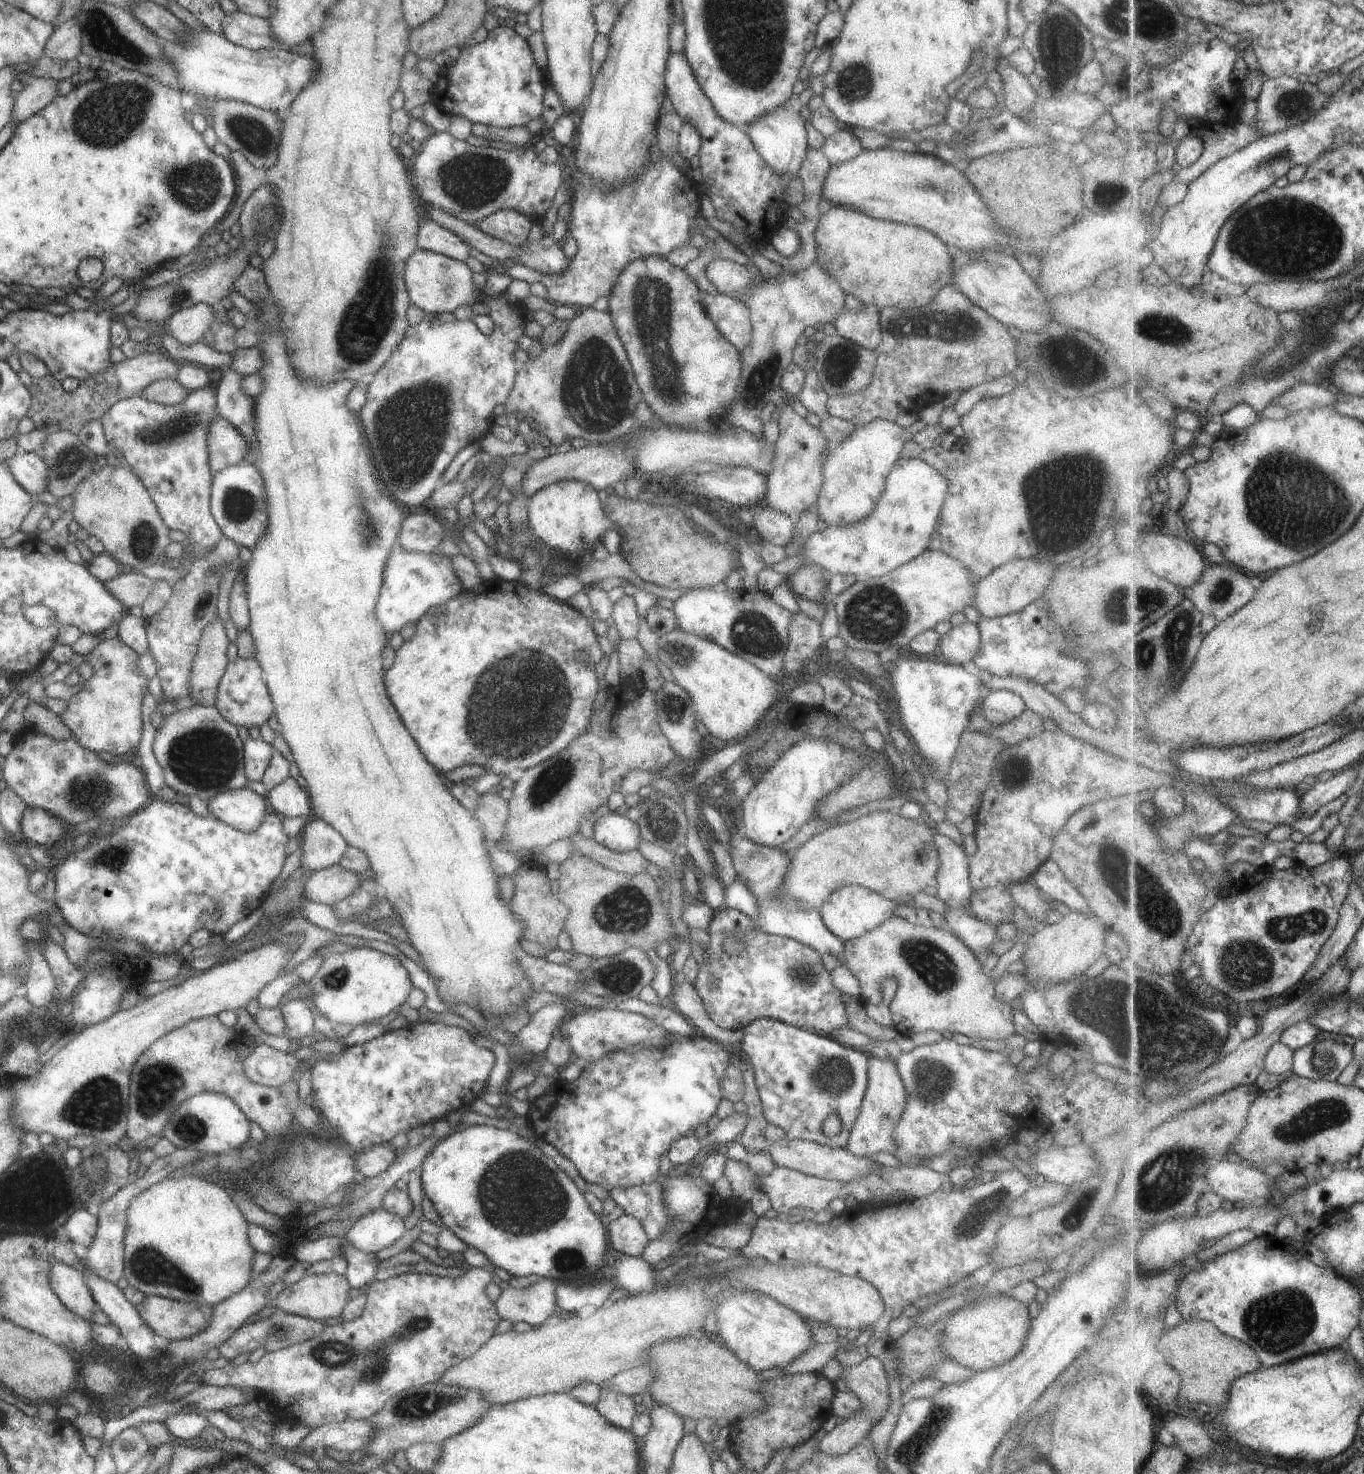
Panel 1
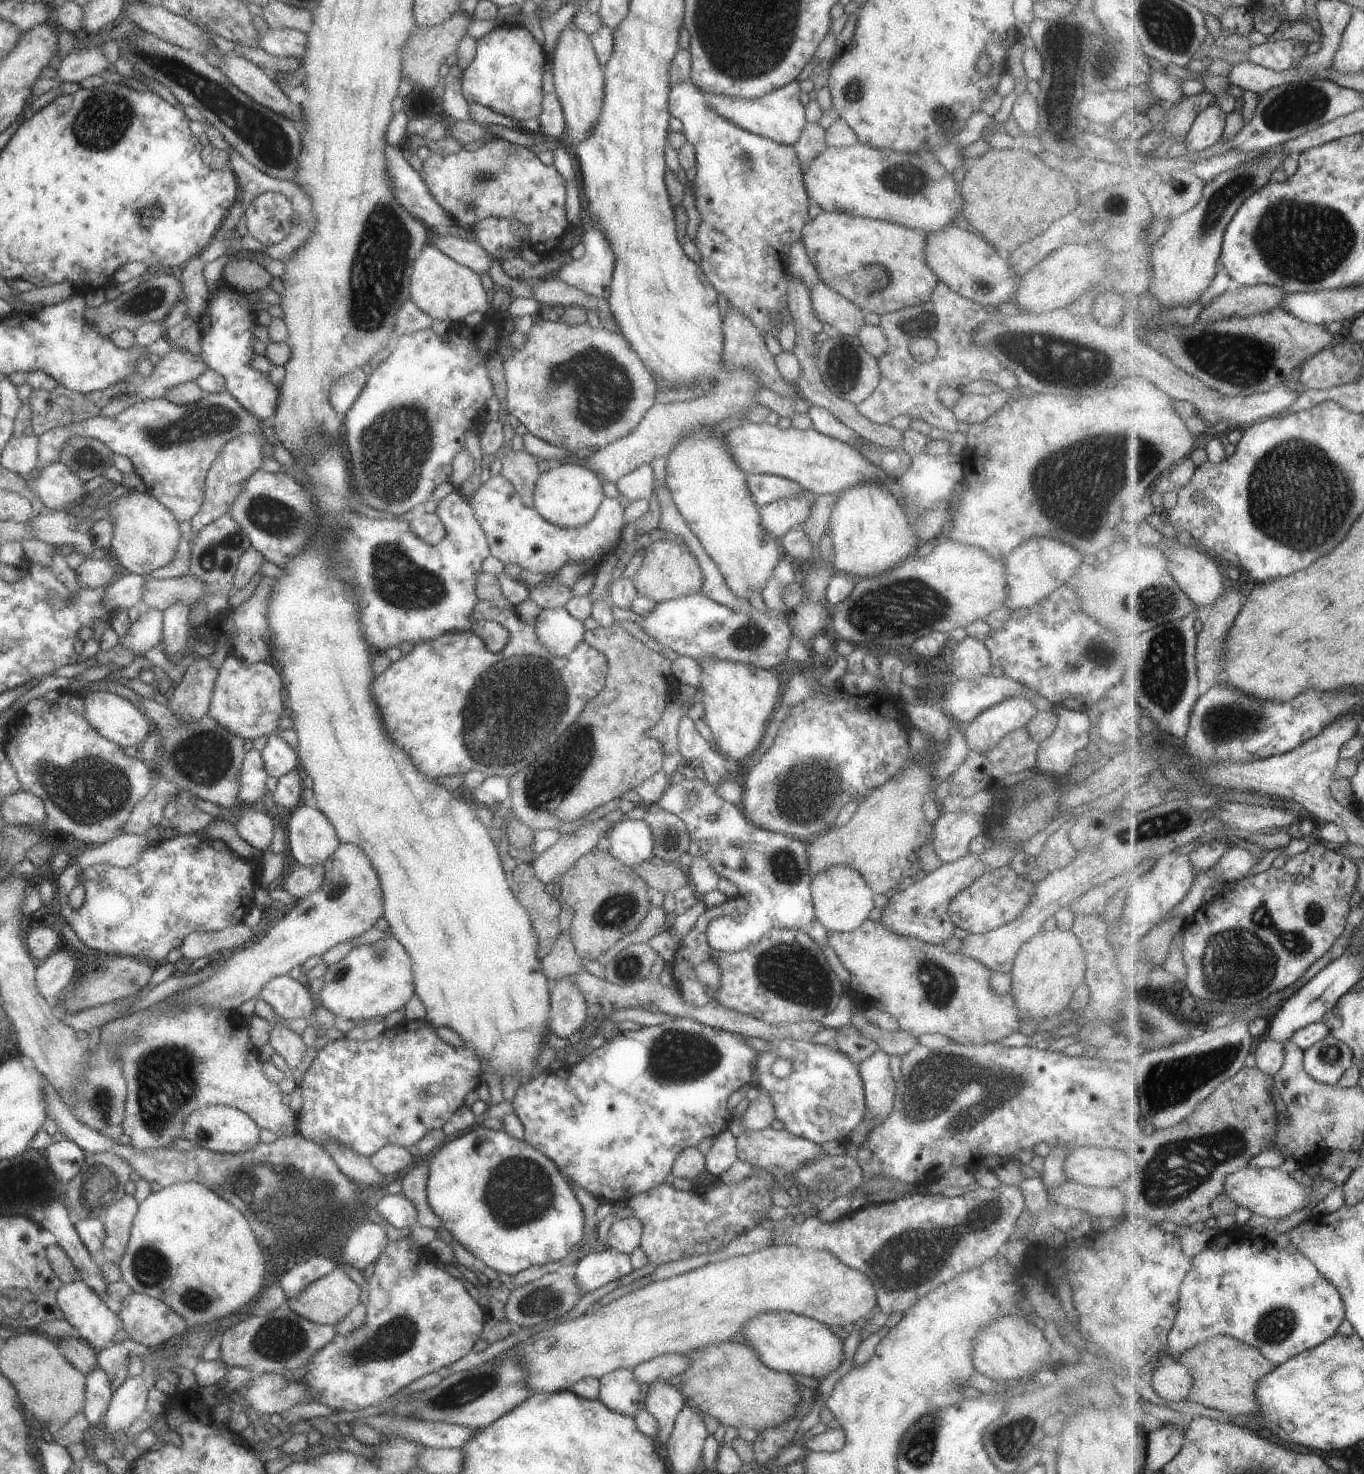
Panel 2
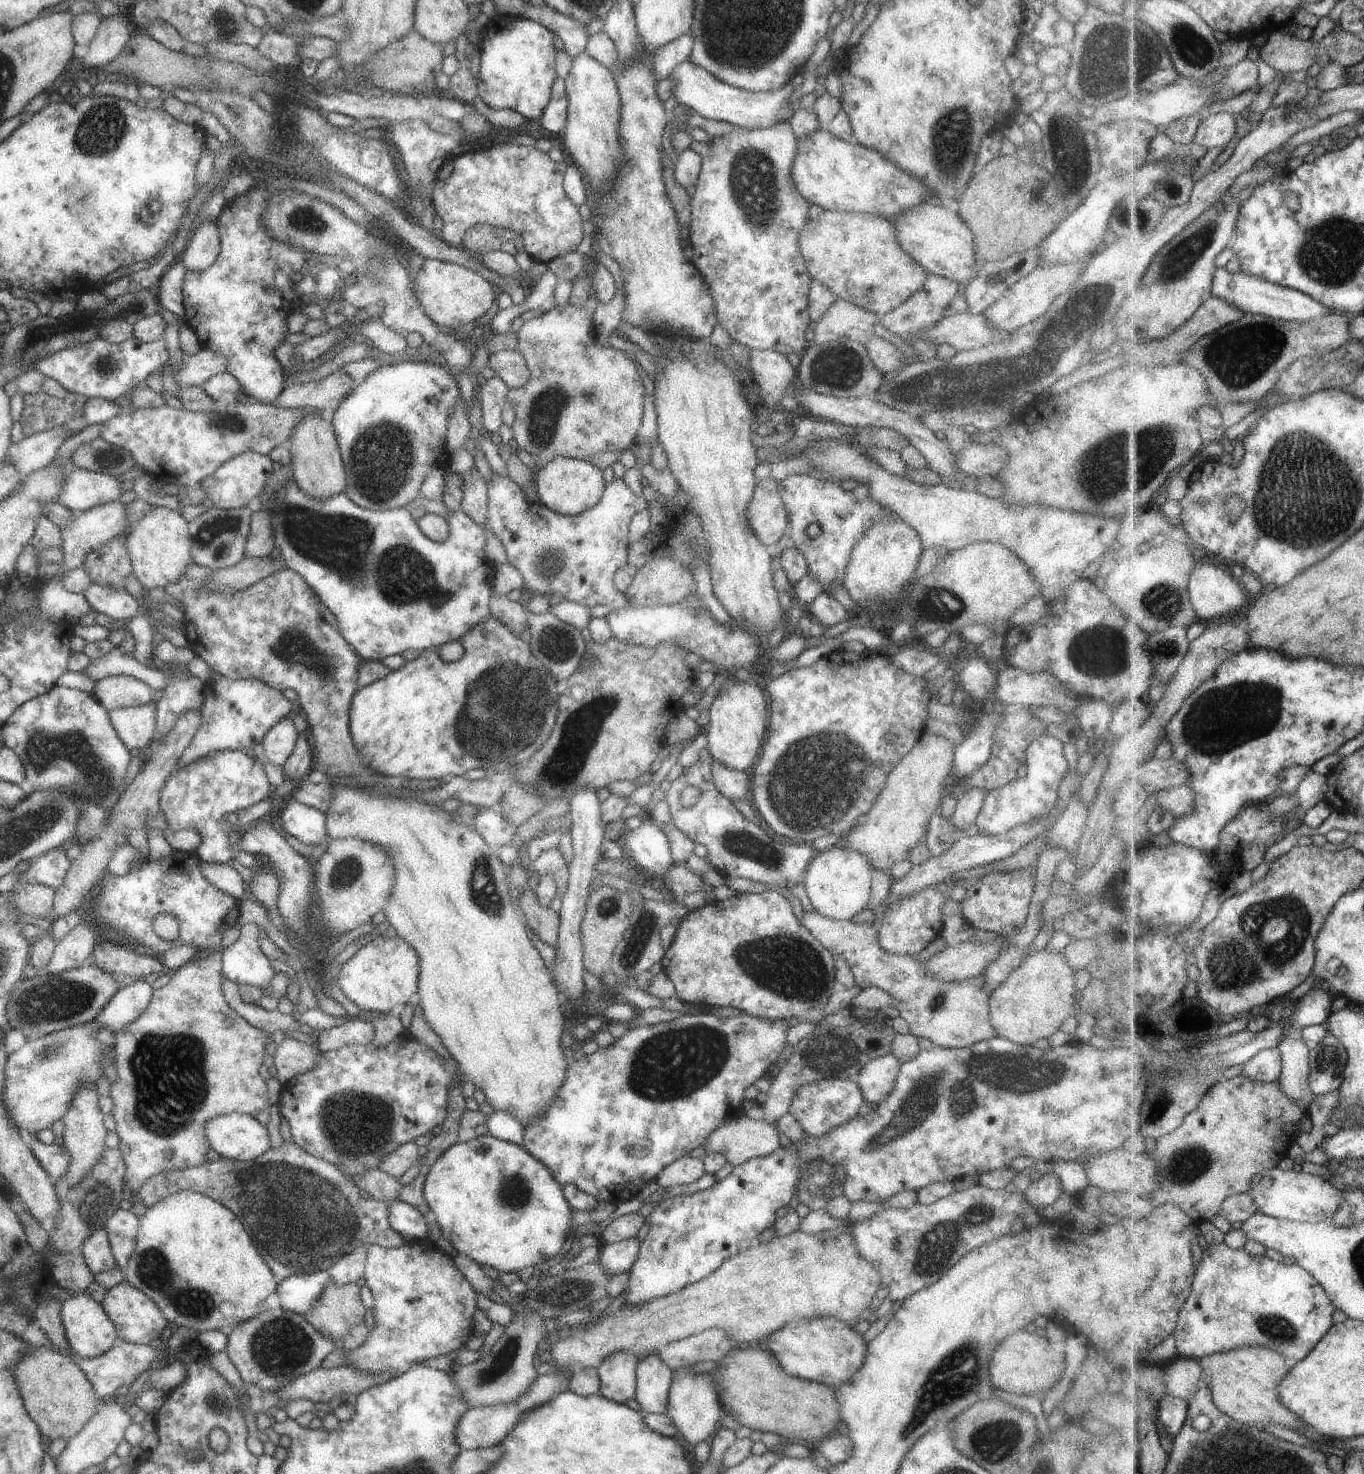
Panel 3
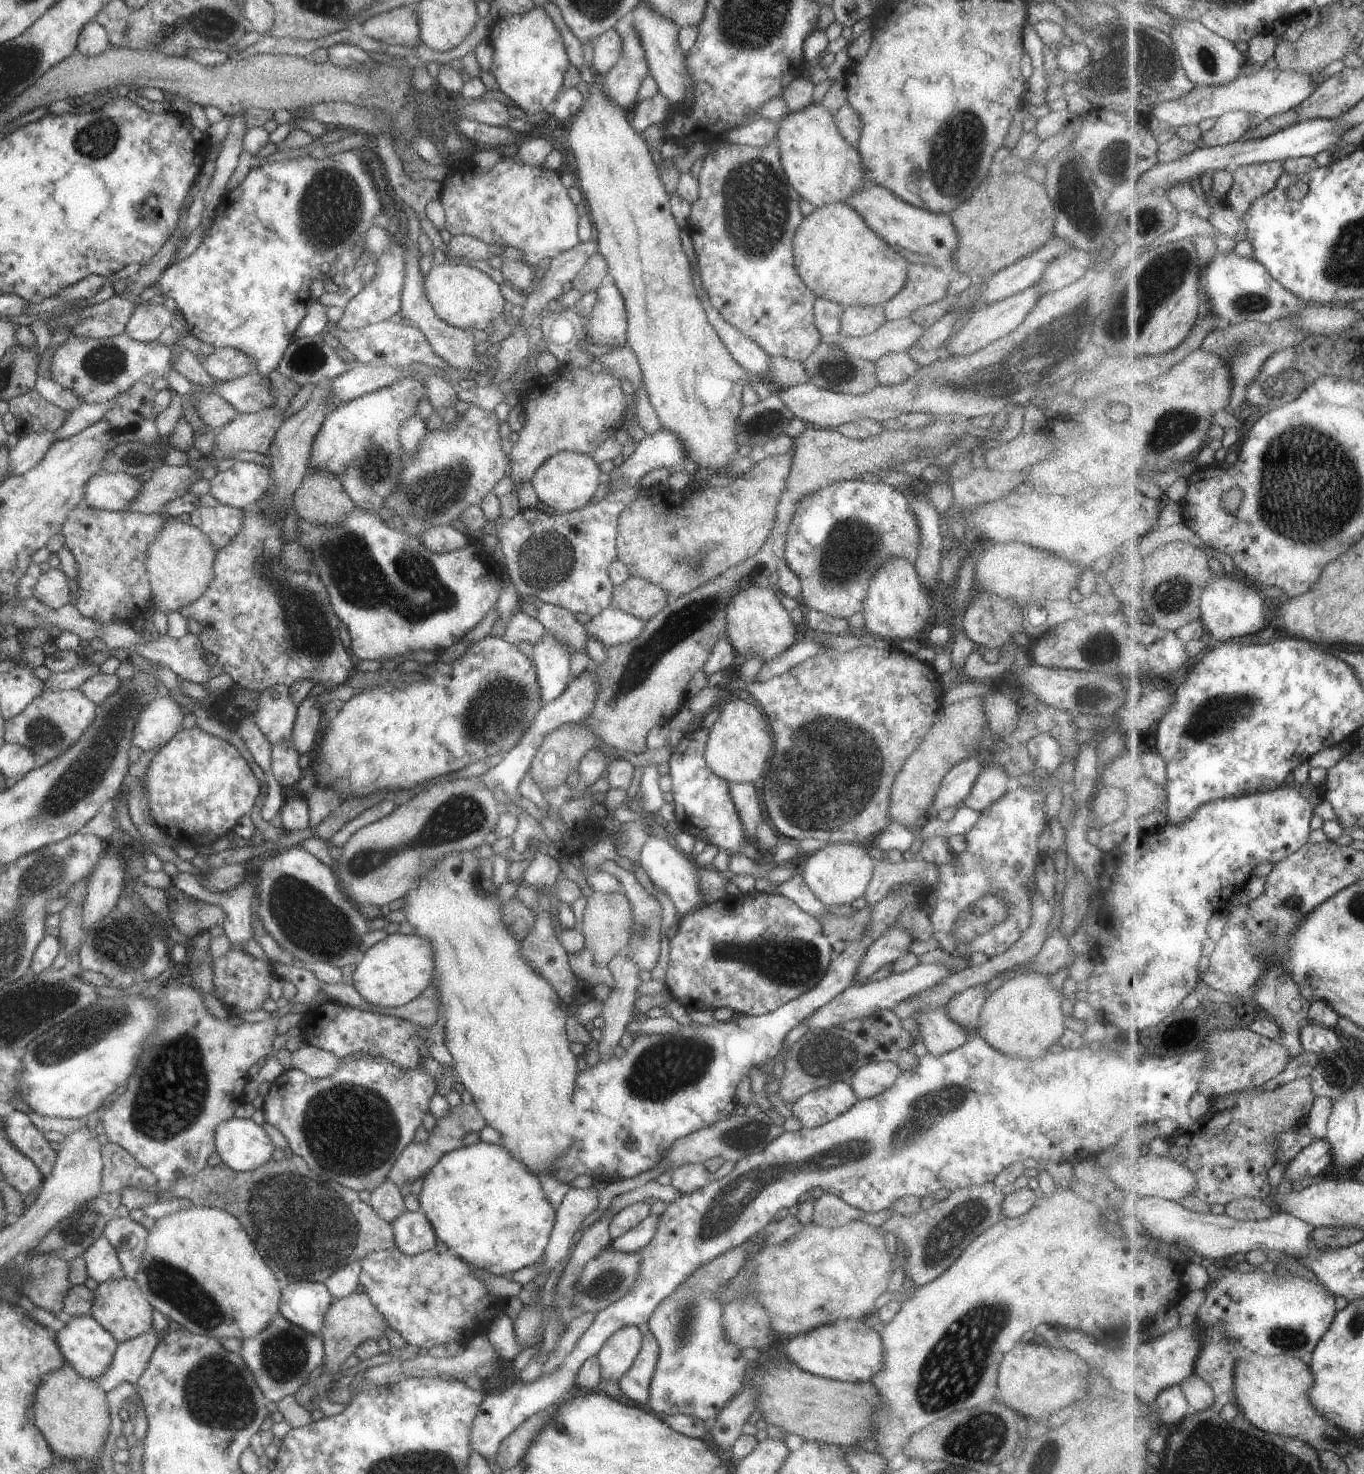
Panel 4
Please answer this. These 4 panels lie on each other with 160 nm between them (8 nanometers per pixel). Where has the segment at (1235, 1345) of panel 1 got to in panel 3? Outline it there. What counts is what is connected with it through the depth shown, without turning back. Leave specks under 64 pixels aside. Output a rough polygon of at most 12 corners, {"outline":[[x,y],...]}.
{"outline":[[1265,1347],[1200,1360],[1227,1416],[1307,1427],[1280,1397],[1293,1363]]}

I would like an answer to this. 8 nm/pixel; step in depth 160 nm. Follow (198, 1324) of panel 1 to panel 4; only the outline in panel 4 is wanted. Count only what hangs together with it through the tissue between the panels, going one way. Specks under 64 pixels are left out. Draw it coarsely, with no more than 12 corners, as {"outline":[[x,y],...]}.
{"outline":[[133,1279],[98,1283],[89,1315],[118,1343],[151,1327]]}

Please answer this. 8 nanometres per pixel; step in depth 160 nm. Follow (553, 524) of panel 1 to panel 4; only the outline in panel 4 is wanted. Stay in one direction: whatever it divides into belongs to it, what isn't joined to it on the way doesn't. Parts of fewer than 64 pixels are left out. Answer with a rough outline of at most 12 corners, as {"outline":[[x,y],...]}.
{"outline":[[559,451],[528,480],[557,513],[592,498],[603,474],[589,455]]}

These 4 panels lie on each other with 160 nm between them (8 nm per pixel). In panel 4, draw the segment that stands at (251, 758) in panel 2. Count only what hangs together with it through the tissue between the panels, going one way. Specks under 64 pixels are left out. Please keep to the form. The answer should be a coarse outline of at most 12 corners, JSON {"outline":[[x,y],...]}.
{"outline":[[181,729],[151,758],[148,816],[209,846],[259,783],[235,746]]}

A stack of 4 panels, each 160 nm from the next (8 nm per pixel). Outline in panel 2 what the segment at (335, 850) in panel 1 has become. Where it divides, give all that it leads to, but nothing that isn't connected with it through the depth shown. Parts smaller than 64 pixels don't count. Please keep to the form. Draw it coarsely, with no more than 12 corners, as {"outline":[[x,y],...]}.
{"outline":[[297,805],[286,829],[289,854],[321,865],[339,844],[314,807]]}

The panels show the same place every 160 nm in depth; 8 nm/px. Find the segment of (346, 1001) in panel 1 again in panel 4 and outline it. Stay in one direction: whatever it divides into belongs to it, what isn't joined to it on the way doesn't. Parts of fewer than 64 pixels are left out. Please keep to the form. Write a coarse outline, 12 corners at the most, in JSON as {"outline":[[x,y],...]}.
{"outline":[[388,934],[347,972],[372,1005],[398,1007],[434,980],[431,943]]}

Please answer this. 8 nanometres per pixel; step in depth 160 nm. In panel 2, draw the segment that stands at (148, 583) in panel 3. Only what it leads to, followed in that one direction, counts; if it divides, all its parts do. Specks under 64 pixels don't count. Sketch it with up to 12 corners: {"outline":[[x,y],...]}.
{"outline":[[147,492],[115,498],[109,553],[149,576],[173,558],[179,523]]}

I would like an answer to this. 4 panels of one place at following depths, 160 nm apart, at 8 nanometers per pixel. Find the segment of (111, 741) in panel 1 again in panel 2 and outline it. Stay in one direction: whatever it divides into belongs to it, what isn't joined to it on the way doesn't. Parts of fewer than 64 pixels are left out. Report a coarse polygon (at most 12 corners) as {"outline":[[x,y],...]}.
{"outline":[[104,691],[82,696],[84,717],[121,748],[151,733],[144,713]]}

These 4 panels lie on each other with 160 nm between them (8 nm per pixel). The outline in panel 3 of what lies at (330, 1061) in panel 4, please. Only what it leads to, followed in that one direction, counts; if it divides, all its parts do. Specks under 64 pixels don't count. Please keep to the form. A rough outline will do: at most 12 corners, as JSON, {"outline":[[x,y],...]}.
{"outline":[[291,1037],[272,1052],[275,1078],[283,1086],[304,1073],[318,1049]]}

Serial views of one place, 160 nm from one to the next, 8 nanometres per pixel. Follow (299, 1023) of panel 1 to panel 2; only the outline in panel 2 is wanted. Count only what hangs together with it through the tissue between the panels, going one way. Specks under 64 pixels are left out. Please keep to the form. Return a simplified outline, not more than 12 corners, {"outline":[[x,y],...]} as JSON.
{"outline":[[269,979],[256,994],[279,1018],[307,1018],[316,1005],[303,981]]}

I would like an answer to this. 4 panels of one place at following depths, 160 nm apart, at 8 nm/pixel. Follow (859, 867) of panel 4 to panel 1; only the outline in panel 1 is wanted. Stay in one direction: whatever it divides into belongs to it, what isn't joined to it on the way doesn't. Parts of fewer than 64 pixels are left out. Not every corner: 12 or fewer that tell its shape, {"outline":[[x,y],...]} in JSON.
{"outline":[[845,885],[818,908],[825,928],[856,939],[893,914],[894,901]]}

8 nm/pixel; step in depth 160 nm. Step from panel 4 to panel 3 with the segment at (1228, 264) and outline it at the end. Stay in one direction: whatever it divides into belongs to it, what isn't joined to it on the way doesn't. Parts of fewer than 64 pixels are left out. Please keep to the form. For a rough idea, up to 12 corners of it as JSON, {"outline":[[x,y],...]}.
{"outline":[[1216,270],[1212,294],[1245,314],[1285,322],[1331,312],[1297,289]]}

